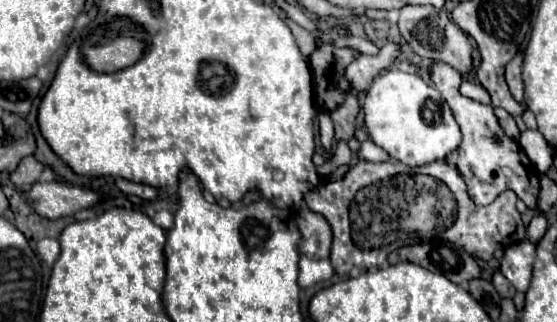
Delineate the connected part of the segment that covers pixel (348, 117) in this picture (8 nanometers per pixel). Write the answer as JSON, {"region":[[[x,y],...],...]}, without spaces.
{"region":[[[346,94],[346,102],[332,112],[332,120],[334,120],[334,130],[336,130],[336,138],[348,138],[352,132],[354,136],[354,122],[358,116],[360,108],[358,108],[358,100],[352,94]]]}

